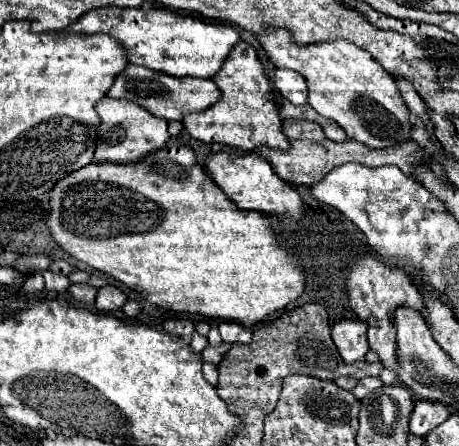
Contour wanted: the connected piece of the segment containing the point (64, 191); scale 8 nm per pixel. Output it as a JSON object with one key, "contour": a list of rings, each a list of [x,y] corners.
{"contour":[[[165,146],[131,164],[89,164],[61,178],[49,196],[51,238],[75,260],[115,278],[163,310],[229,318],[253,328],[303,292],[297,258],[289,248],[277,244],[271,218],[255,210],[239,210],[199,166],[189,146]]]}

